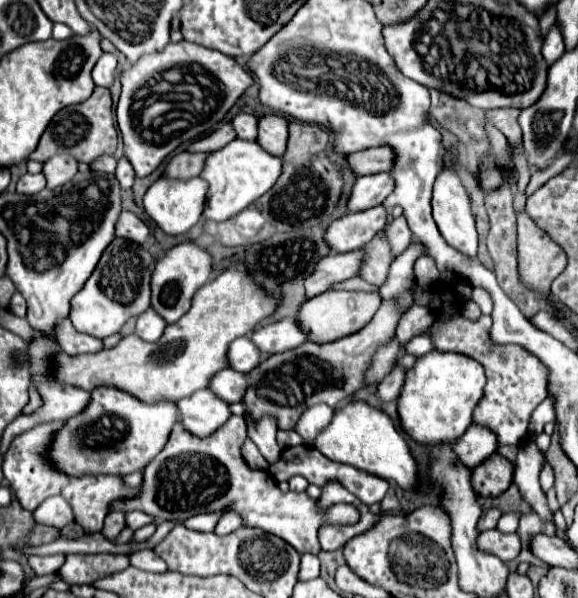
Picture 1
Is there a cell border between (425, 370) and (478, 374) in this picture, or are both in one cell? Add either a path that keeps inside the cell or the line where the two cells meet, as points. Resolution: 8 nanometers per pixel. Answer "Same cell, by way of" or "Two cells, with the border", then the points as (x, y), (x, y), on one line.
Same cell, by way of (426, 366), (459, 381)

